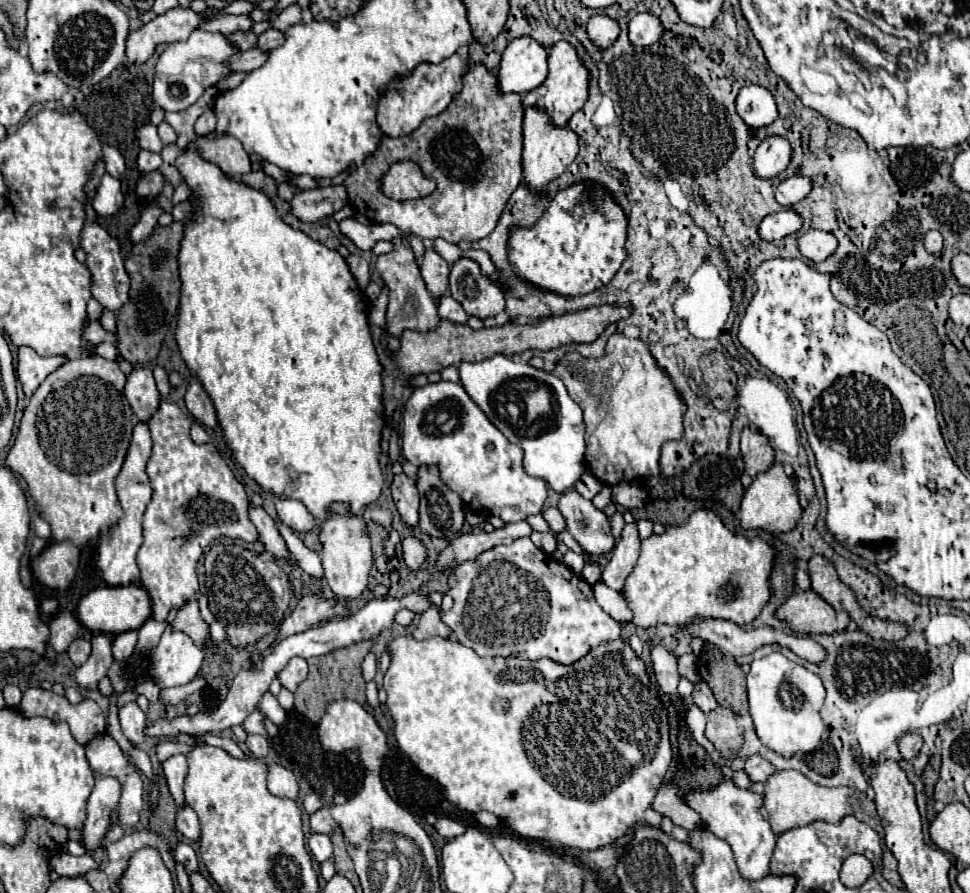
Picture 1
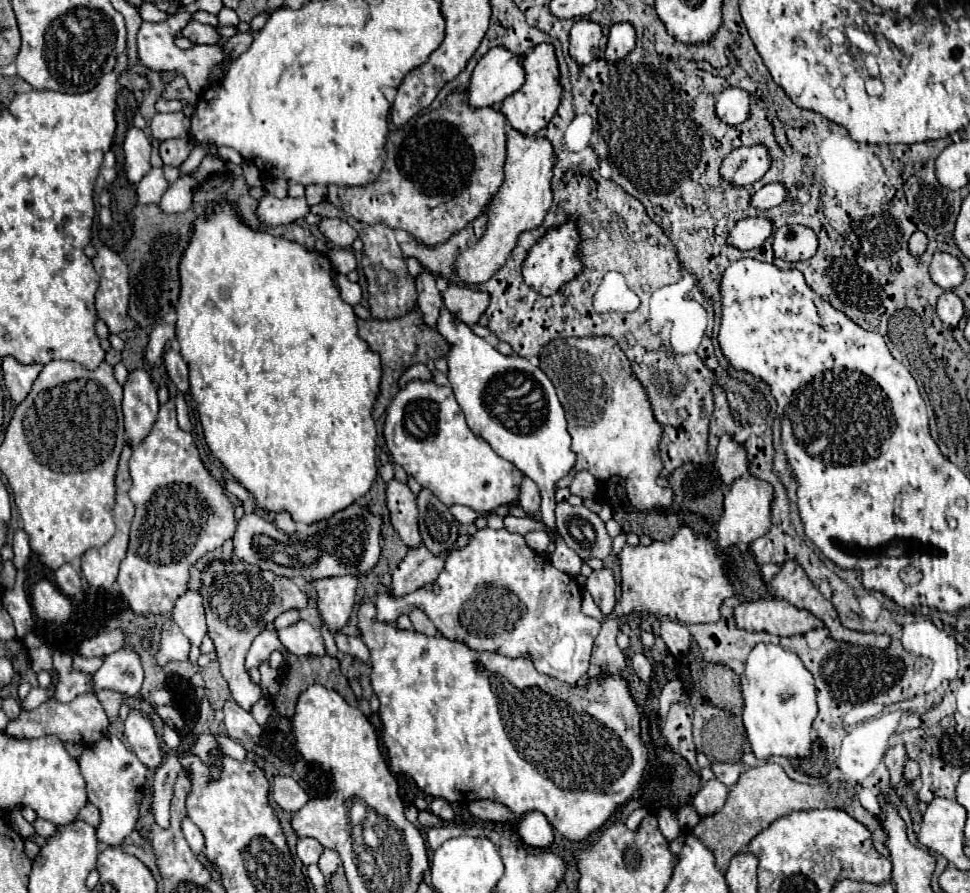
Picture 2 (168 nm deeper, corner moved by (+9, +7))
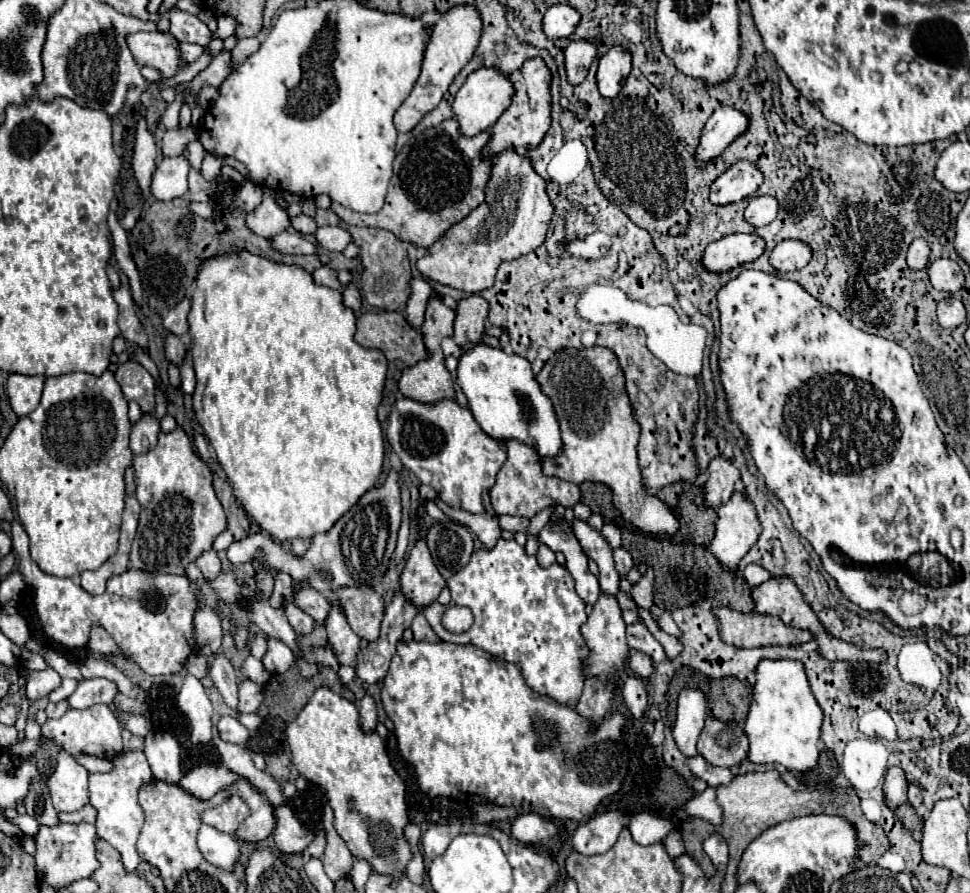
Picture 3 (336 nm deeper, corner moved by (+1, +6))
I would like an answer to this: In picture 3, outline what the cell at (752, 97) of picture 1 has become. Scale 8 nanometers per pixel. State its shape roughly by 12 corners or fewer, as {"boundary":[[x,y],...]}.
{"boundary":[[717,109],[703,127],[695,159],[721,157],[745,129],[747,117]]}

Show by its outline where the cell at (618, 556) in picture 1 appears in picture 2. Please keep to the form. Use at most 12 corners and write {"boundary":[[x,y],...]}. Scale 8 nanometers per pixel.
{"boundary":[[601,568],[587,578],[589,594],[603,614],[613,610],[617,584],[613,570]]}

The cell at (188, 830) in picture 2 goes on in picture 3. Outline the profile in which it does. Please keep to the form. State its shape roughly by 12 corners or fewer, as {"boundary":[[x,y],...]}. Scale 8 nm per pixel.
{"boundary":[[211,825],[199,829],[203,857],[225,871],[235,869],[241,847]]}

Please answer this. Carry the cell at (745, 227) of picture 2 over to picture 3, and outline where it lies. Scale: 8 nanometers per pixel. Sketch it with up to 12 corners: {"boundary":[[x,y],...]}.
{"boundary":[[747,233],[709,243],[701,265],[725,273],[761,257],[765,241]]}

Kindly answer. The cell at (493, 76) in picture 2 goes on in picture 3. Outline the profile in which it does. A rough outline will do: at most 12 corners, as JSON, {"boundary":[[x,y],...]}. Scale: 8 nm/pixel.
{"boundary":[[499,69],[473,71],[451,105],[461,135],[489,131],[511,105]]}

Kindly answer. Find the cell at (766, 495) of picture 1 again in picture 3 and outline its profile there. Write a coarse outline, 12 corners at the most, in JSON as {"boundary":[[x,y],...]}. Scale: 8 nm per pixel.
{"boundary":[[737,491],[717,509],[709,551],[725,569],[755,545],[761,525]]}

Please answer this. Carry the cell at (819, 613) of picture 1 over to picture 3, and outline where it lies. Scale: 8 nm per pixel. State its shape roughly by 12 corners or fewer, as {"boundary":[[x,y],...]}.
{"boundary":[[713,607],[721,639],[735,647],[801,645],[809,631],[771,615]]}

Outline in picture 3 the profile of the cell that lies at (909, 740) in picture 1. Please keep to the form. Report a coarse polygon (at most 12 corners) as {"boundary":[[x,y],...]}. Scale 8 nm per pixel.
{"boundary":[[889,767],[883,783],[891,811],[907,801],[907,779],[901,767]]}

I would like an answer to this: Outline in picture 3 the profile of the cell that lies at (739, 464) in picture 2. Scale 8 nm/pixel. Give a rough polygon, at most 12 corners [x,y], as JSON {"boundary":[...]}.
{"boundary":[[723,457],[707,467],[705,505],[721,507],[739,485],[739,469]]}

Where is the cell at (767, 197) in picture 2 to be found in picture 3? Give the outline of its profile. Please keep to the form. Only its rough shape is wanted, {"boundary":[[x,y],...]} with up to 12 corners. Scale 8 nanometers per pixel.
{"boundary":[[769,195],[753,197],[745,221],[763,227],[777,217],[779,205]]}

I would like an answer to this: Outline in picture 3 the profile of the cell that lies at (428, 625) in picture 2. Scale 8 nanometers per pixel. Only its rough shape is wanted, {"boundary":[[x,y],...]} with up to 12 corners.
{"boundary":[[423,613],[415,615],[411,631],[415,641],[437,643]]}

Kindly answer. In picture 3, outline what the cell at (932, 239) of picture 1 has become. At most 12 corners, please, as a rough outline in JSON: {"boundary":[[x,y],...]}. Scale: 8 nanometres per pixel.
{"boundary":[[915,239],[907,251],[907,265],[915,271],[925,269],[929,245]]}

